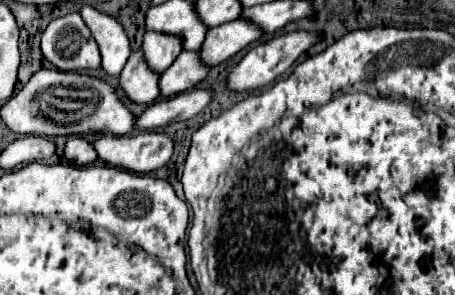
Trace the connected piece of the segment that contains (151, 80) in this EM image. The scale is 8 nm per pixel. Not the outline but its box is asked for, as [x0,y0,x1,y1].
[120,52,158,104]

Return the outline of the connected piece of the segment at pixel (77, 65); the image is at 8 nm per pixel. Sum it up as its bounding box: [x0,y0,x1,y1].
[42,12,100,70]

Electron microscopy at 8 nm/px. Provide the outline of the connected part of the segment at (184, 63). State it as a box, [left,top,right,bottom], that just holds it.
[160,52,208,98]

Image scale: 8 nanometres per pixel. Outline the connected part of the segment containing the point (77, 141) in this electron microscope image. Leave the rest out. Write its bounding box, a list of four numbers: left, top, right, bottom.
[64,136,98,166]

